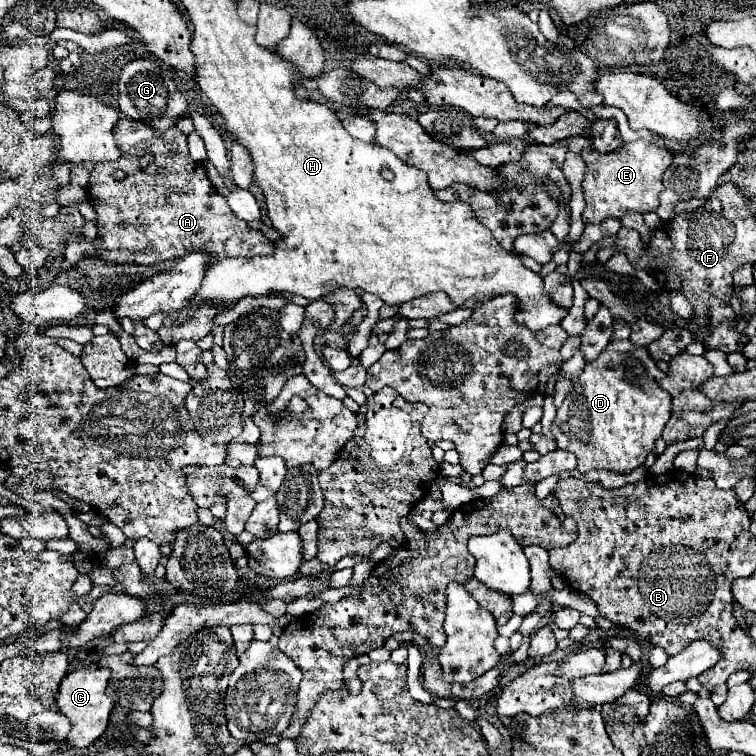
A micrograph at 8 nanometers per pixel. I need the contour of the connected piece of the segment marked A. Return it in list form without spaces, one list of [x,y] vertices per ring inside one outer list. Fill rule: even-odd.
[[[120,118],[116,122],[116,142],[120,144],[122,156],[116,162],[100,162],[94,166],[90,176],[88,198],[96,210],[98,222],[98,258],[106,264],[154,264],[164,260],[174,260],[186,252],[212,252],[216,258],[252,258],[266,256],[274,252],[274,242],[270,242],[260,230],[252,230],[244,220],[232,216],[224,196],[220,196],[206,176],[206,168],[192,160],[186,144],[186,134],[176,126],[164,134],[152,130],[140,120]],[[144,154],[152,154],[154,162],[144,170],[138,168],[138,162]],[[114,170],[122,170],[126,178],[116,182],[112,178]]]

